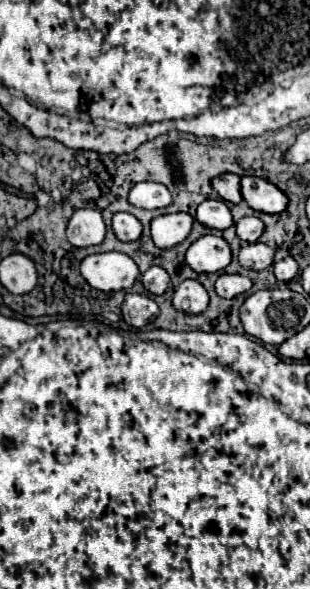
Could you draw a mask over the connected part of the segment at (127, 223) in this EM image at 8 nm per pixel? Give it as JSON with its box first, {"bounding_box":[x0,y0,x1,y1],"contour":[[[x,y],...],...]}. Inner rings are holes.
{"bounding_box":[113,212,141,242],"contour":[[[119,212],[113,216],[113,232],[121,242],[131,242],[141,236],[141,222],[127,212]]]}

